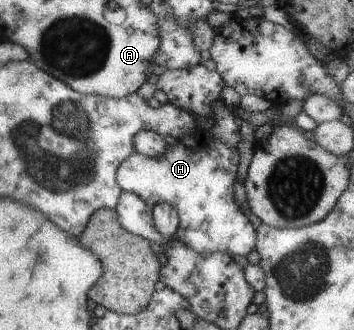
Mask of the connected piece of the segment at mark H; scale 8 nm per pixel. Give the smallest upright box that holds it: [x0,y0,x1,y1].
[114,124,256,256]

